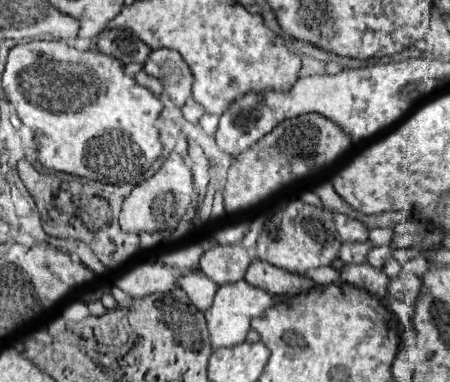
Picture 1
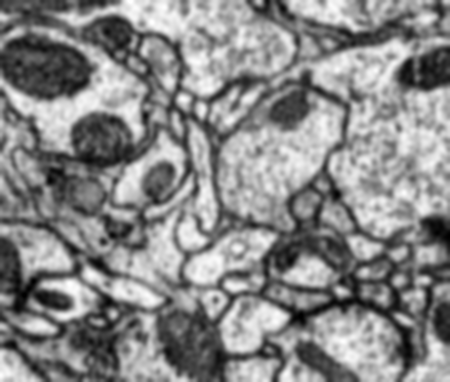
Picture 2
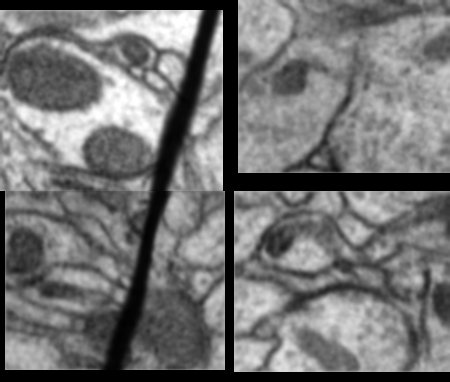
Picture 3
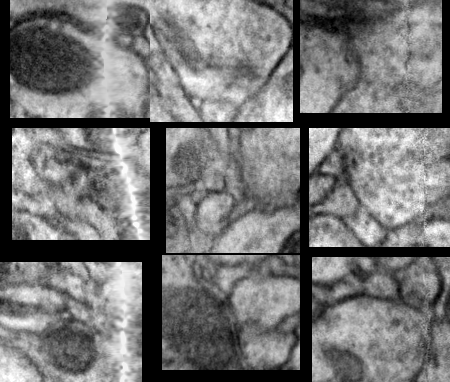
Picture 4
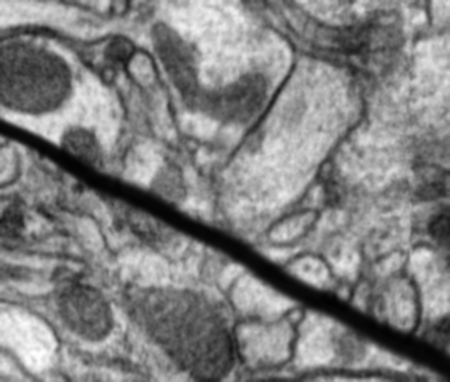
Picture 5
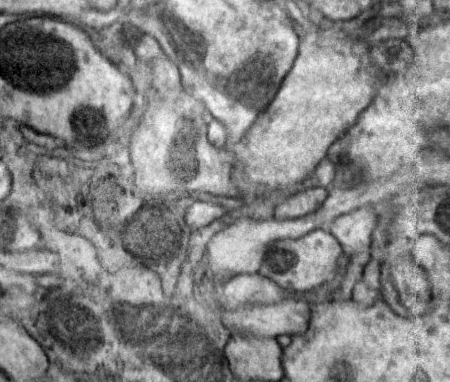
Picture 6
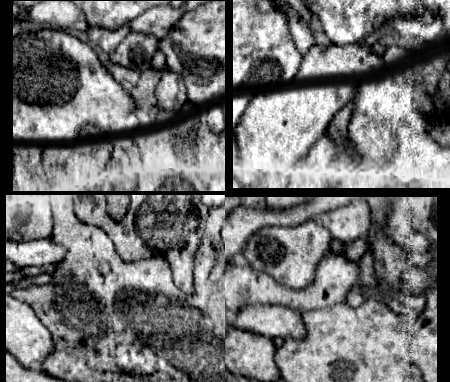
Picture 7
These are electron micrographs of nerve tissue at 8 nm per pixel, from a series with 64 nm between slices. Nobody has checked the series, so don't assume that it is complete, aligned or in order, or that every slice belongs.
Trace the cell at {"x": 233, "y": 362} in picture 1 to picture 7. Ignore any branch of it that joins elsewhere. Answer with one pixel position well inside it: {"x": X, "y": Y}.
{"x": 249, "y": 356}

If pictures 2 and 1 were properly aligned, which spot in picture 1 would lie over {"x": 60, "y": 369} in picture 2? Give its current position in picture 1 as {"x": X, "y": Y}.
{"x": 48, "y": 349}

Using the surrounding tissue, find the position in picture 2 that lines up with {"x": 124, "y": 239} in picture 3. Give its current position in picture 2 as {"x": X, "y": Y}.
{"x": 101, "y": 245}

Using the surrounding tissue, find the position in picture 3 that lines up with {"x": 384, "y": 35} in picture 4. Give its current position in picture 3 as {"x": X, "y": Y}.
{"x": 399, "y": 36}

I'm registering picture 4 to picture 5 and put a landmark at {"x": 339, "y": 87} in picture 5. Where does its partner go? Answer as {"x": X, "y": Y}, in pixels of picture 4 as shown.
{"x": 336, "y": 53}

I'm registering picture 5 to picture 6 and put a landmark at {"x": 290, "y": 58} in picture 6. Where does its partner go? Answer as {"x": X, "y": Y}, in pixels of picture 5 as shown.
{"x": 285, "y": 69}

